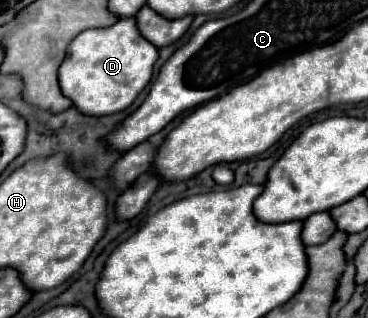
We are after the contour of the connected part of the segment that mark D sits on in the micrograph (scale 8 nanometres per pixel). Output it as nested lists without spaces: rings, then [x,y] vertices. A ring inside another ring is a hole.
[[[118,18],[116,24],[108,28],[90,28],[70,42],[58,70],[58,80],[62,92],[80,112],[86,112],[88,116],[114,114],[128,108],[150,82],[156,60],[158,48],[140,34],[136,20]]]

